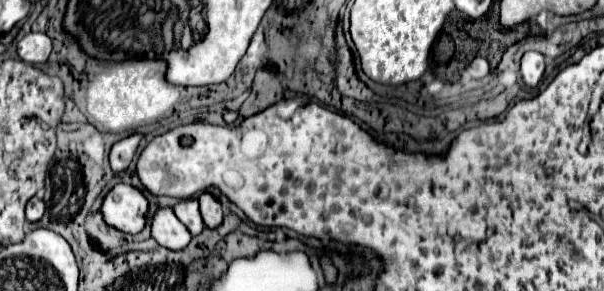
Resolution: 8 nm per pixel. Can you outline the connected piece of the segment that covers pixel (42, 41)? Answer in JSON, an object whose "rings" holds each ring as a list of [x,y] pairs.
{"rings":[[[27,34],[17,42],[17,54],[27,64],[47,62],[51,52],[51,38],[45,34]]]}

